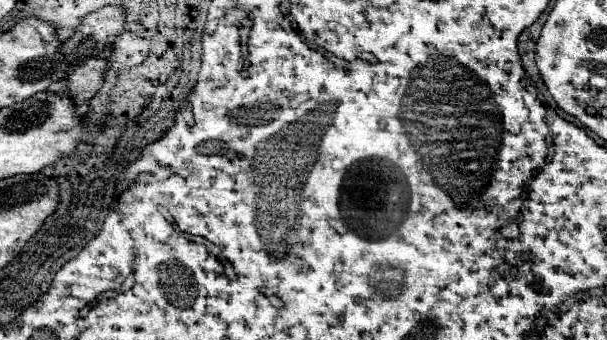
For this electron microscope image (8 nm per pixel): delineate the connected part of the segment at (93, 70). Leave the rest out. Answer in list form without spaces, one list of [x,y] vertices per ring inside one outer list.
[[[106,56],[90,58],[70,76],[68,92],[72,94],[76,108],[84,106],[102,88],[104,76],[108,72],[108,62],[110,60]]]

